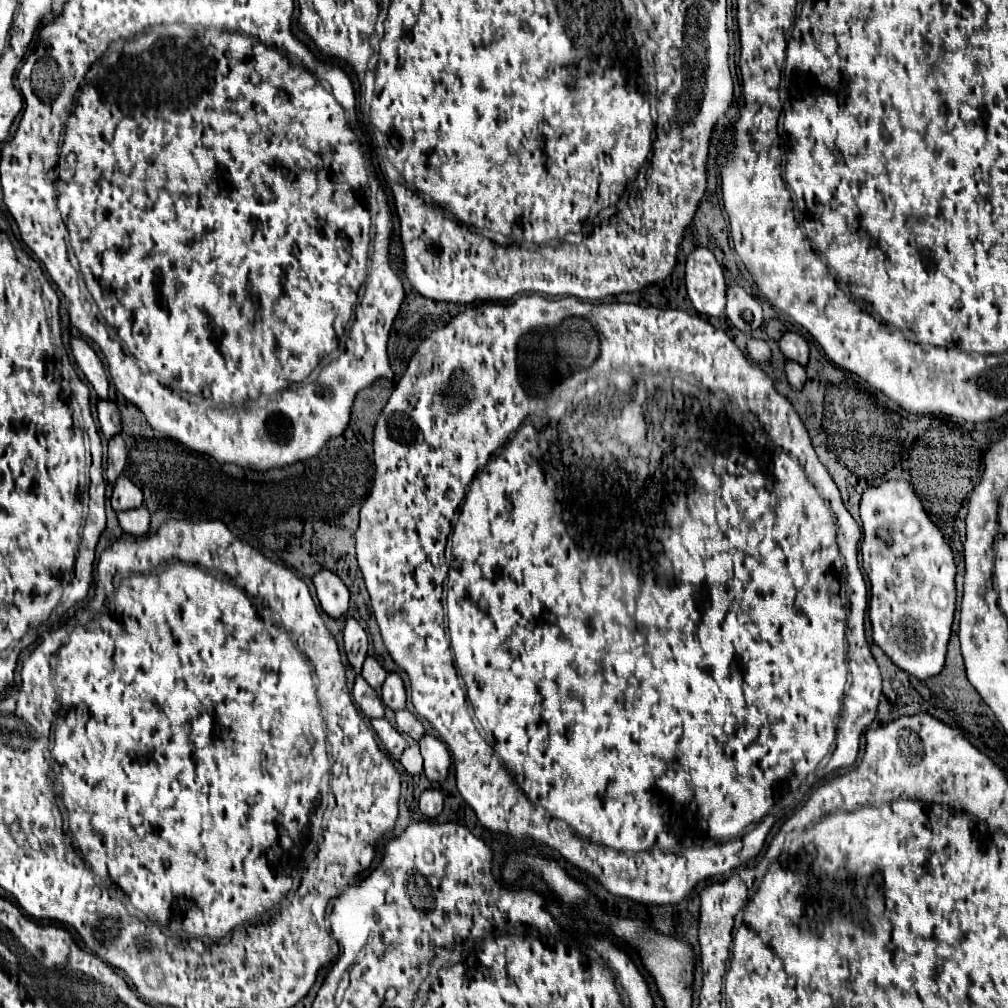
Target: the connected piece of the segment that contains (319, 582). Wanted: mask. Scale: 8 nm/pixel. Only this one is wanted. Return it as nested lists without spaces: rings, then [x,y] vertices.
[[[320,570],[314,576],[314,586],[320,600],[320,608],[330,618],[342,618],[348,612],[350,592],[336,574],[332,574],[330,570]]]

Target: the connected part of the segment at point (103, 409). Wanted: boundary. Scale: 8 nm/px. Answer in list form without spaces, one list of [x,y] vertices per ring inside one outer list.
[[[98,400],[96,412],[98,412],[100,430],[102,430],[102,434],[108,440],[114,438],[116,434],[120,434],[120,430],[122,430],[122,416],[120,416],[118,406],[112,400]]]

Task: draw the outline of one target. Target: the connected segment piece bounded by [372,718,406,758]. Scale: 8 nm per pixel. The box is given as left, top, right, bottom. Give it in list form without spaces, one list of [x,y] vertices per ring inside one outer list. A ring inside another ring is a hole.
[[[382,718],[382,720],[372,720],[372,728],[376,730],[376,734],[378,734],[378,738],[382,740],[384,748],[386,748],[394,758],[400,758],[400,754],[402,754],[404,748],[406,748],[404,736],[402,736],[386,718]]]

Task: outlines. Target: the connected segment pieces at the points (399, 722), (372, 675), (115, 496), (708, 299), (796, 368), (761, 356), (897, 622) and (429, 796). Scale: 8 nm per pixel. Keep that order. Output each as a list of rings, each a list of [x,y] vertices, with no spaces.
[[[400,710],[396,712],[396,726],[400,732],[412,736],[416,742],[420,742],[420,738],[426,734],[422,722],[410,712],[410,710]]]
[[[368,656],[368,658],[364,660],[362,676],[364,676],[364,680],[366,680],[366,682],[376,690],[376,692],[380,692],[380,688],[382,688],[382,684],[384,684],[384,680],[386,680],[386,676],[388,676],[388,672],[380,666],[380,662],[378,662],[376,658]]]
[[[120,476],[114,492],[112,492],[112,508],[114,512],[124,512],[124,510],[134,510],[142,506],[142,490],[138,486],[134,486],[126,476]]]
[[[696,248],[686,259],[685,286],[688,298],[692,300],[694,308],[706,316],[722,316],[726,310],[726,282],[720,264],[716,262],[714,254],[706,248]]]
[[[788,360],[786,362],[786,378],[794,390],[802,390],[806,384],[806,370],[800,364]]]
[[[750,340],[748,342],[748,354],[758,364],[770,364],[770,358],[772,358],[770,346],[764,340]]]
[[[896,480],[896,482],[886,482],[878,488],[868,488],[866,494],[862,494],[862,504],[860,504],[860,518],[862,518],[862,532],[864,532],[864,540],[860,544],[860,552],[862,552],[862,568],[868,574],[870,580],[870,622],[872,622],[872,638],[874,642],[892,658],[892,662],[896,666],[900,666],[904,672],[924,680],[928,676],[934,676],[942,670],[944,666],[944,656],[946,656],[946,644],[950,638],[950,628],[952,628],[952,618],[954,618],[954,604],[956,604],[956,586],[954,586],[954,576],[956,576],[956,564],[954,564],[954,556],[952,550],[948,546],[948,542],[944,540],[944,534],[940,532],[940,528],[926,516],[918,496],[914,494],[912,486],[906,480]]]
[[[426,790],[420,796],[420,812],[426,818],[436,818],[442,812],[442,806],[444,806],[444,798],[440,790]]]

